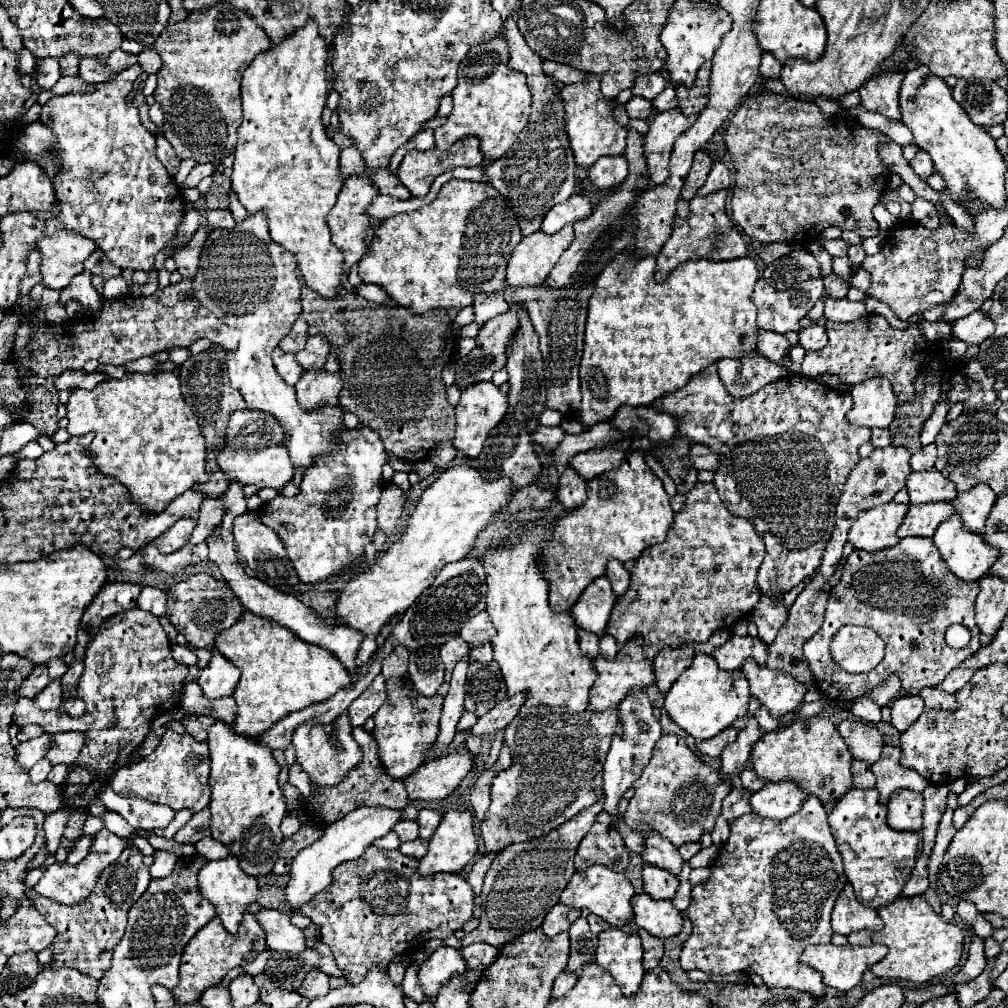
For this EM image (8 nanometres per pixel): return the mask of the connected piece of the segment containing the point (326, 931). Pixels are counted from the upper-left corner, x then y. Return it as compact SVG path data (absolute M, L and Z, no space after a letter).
M370 845L360 859L340 863L336 871L332 871L332 883L298 911L310 917L312 923L320 929L320 939L332 949L332 955L338 967L344 971L348 983L358 985L372 967L388 969L396 955L406 955L414 949L420 949L434 937L452 937L472 917L474 893L466 879L462 879L458 873L436 873L430 877L420 877L416 867L418 859L402 855L398 849L386 851Z

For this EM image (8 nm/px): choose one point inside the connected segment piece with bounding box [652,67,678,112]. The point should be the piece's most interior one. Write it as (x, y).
(667, 99)

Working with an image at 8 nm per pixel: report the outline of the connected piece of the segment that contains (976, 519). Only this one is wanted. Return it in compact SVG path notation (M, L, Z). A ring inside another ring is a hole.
M978 483L970 491L958 493L958 497L952 501L952 505L954 505L958 517L962 519L964 529L982 533L986 517L992 509L994 501L996 501L996 493L988 485Z

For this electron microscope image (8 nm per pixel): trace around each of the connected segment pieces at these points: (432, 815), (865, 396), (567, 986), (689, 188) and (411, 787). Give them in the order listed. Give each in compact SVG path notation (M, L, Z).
M420 809L418 819L416 819L418 825L420 825L420 837L422 839L430 839L432 833L436 831L440 819L442 819L442 815L438 811L434 811L434 809Z
M876 377L866 383L854 385L850 389L850 395L854 399L854 407L848 411L846 417L852 425L864 425L872 429L888 427L892 423L898 399L892 393L888 379Z
M562 971L556 981L554 981L554 987L552 987L552 999L560 999L560 995L566 995L578 981L578 975L576 973L570 973L570 971Z
M698 151L694 155L694 165L686 177L686 183L682 187L682 193L680 193L680 203L684 203L682 207L688 205L688 201L696 195L696 191L704 185L708 173L710 173L710 167L712 167L712 159L704 153L704 151Z
M458 751L424 763L420 771L404 779L410 801L436 801L448 797L472 769L472 753Z

